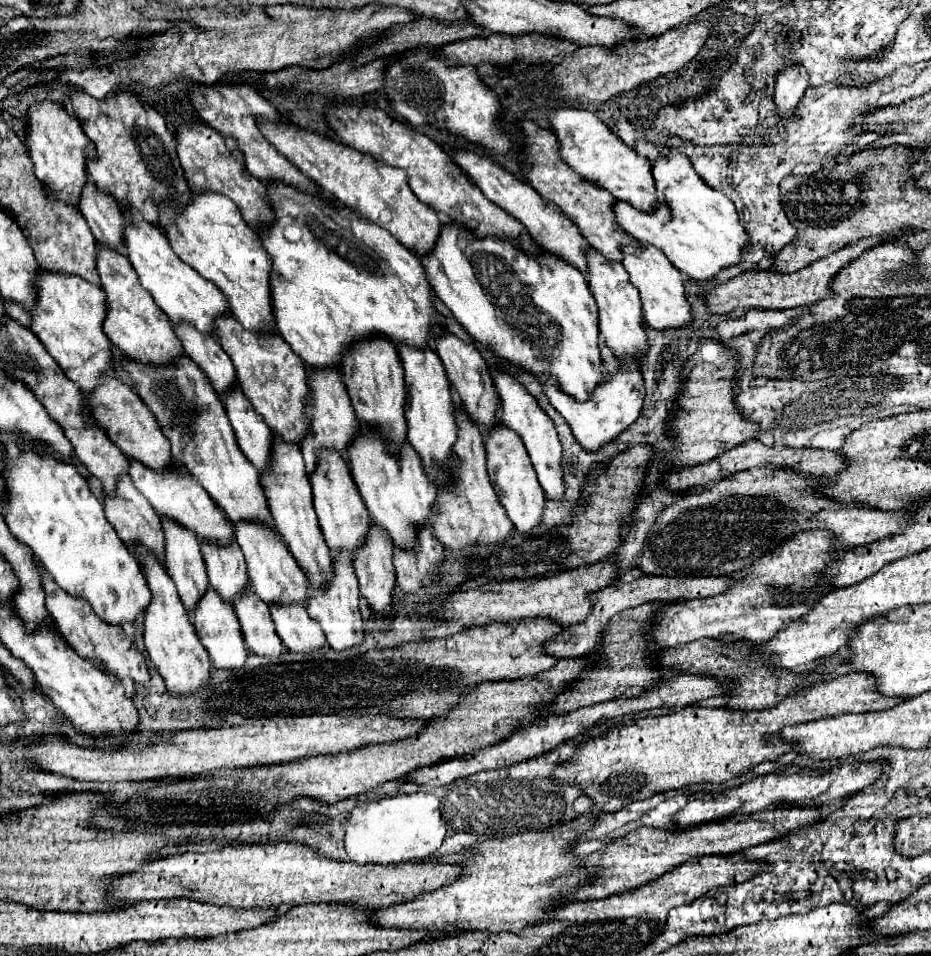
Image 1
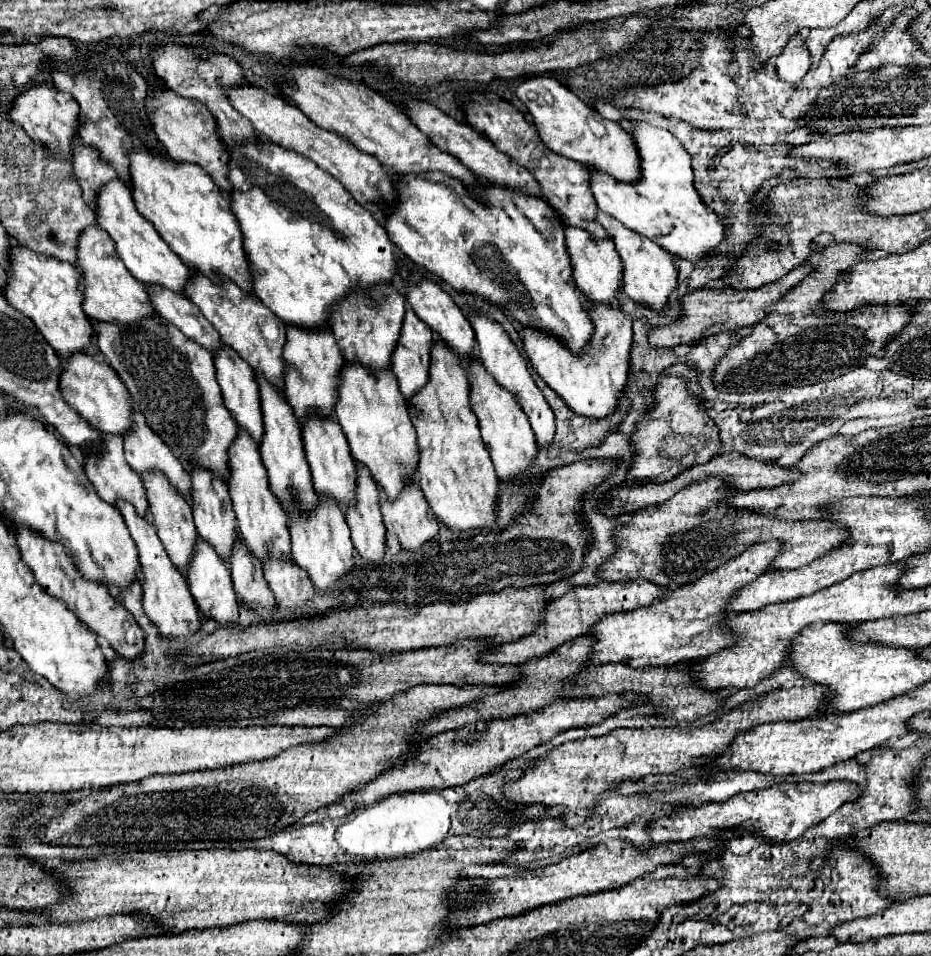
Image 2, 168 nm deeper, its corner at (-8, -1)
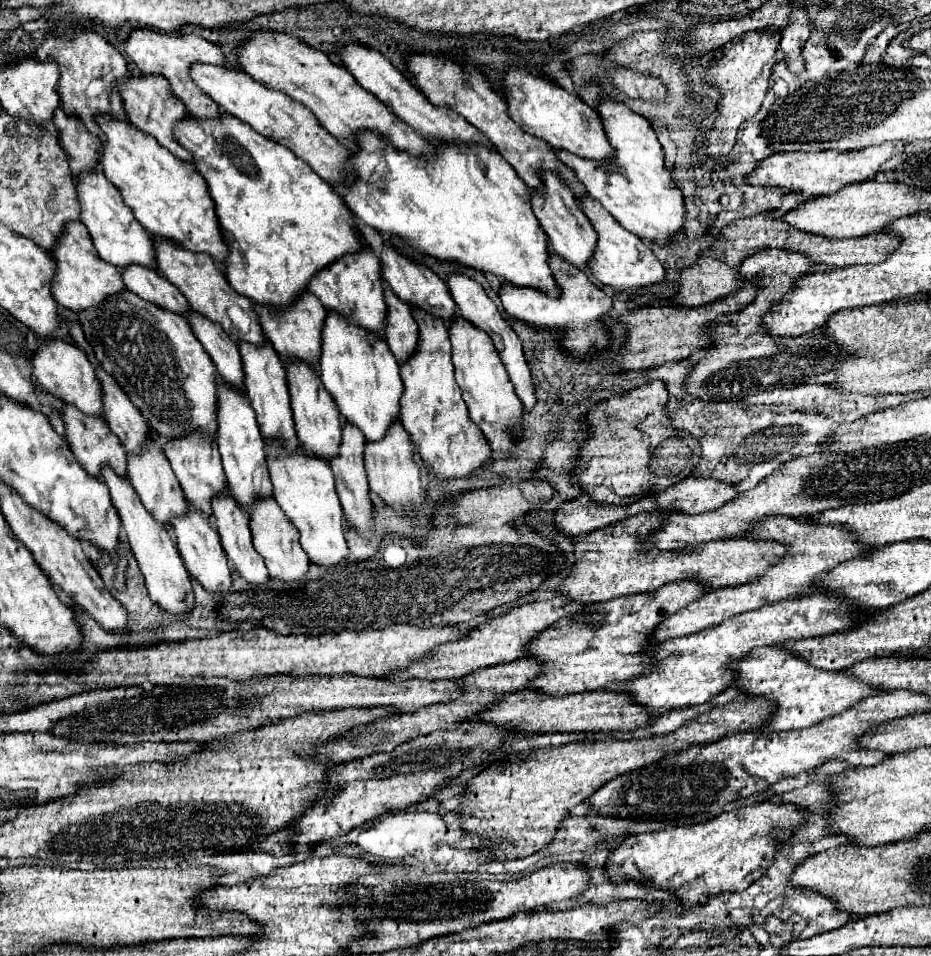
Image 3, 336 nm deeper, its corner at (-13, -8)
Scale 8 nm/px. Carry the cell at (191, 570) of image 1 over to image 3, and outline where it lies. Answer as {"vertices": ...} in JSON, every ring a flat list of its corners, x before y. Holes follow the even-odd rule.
{"vertices":[[152,432,154,436,154,444,150,444,150,452,146,452,146,456,128,456,128,476,130,476,130,484,134,486,136,494,140,496,144,508,164,526,172,526,172,520,176,516,184,516,188,512,188,504,186,498,182,496,182,488,170,468,168,458,162,452,162,444,156,432]]}

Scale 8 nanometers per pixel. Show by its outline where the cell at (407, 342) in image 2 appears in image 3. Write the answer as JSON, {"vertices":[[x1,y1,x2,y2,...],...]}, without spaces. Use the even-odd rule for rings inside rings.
{"vertices":[[392,290,390,296,386,296,386,304,390,304,390,328,386,328,386,344,398,362,406,362,418,348,418,324,412,316,412,310,402,304,402,300,398,300]]}

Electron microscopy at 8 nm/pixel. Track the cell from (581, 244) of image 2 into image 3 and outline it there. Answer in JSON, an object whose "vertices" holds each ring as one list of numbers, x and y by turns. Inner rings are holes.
{"vertices":[[544,172,542,174,542,182,544,182,544,192,532,192,532,208,534,208,534,214,538,216,542,228,546,230,548,234,548,240,552,244,552,250,564,258,566,262,570,262,572,266,580,268,580,270,586,270,590,260,594,258,596,254,596,244,598,244,598,234,596,230,592,228,592,224,586,220,584,212,578,208,578,200,572,196,572,192,568,190,568,186,556,178,554,174,550,172]]}

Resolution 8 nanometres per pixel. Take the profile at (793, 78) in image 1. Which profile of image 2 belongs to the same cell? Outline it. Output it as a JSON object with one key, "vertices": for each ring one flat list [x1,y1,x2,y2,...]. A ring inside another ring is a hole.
{"vertices":[[795,33,789,39,789,43,785,45,783,53,777,57,777,63,775,63,777,73,781,79,797,85,805,77,805,73,809,71,809,65,811,65,809,51,807,51,801,35]]}

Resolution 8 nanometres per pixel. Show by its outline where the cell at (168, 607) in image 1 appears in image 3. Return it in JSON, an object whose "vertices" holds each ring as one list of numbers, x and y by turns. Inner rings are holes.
{"vertices":[[104,468,102,472,106,486,110,488,112,504,116,506,124,534,130,542,130,548,138,560,140,572,146,578,146,588,154,604,158,604,164,612,176,614,176,616,188,616,194,610,194,590,190,584,190,574,184,568,184,562,178,554,176,540,172,540,172,534,166,530,166,526,160,526,150,512,142,506,138,500,138,494,134,492,130,480,122,480,122,476,116,476,110,468]]}

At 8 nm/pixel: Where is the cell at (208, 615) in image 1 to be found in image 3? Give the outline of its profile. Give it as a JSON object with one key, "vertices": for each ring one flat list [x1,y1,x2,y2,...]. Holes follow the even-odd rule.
{"vertices":[[190,508,186,516,174,518,172,532,176,536,176,544,178,544,178,550,180,550,180,556,184,560,188,574,192,578,196,578,200,582,200,586,212,594,230,594,232,576,230,576,230,568,228,568,228,558,220,544,220,536,218,536,212,520,206,520,206,516,198,516,198,512,194,512,194,508]]}

